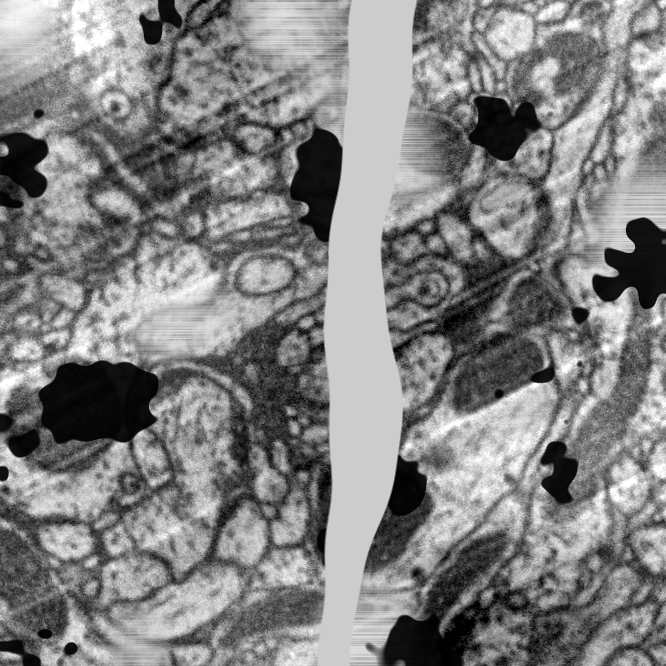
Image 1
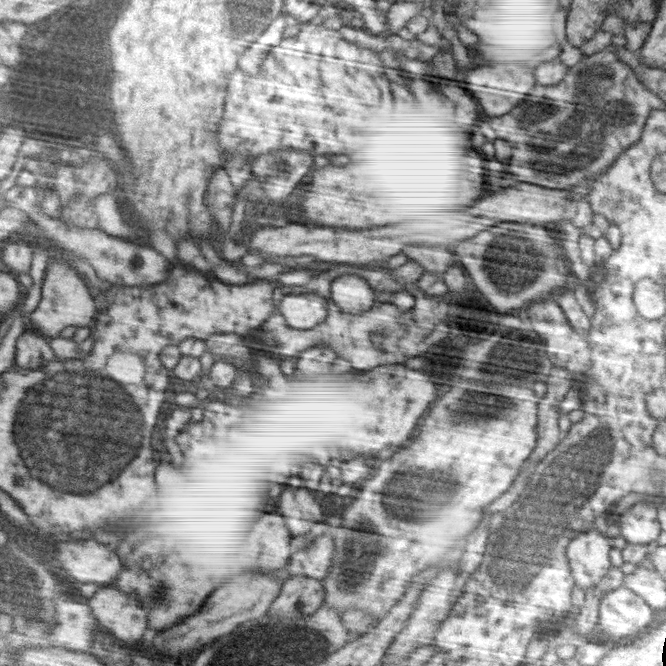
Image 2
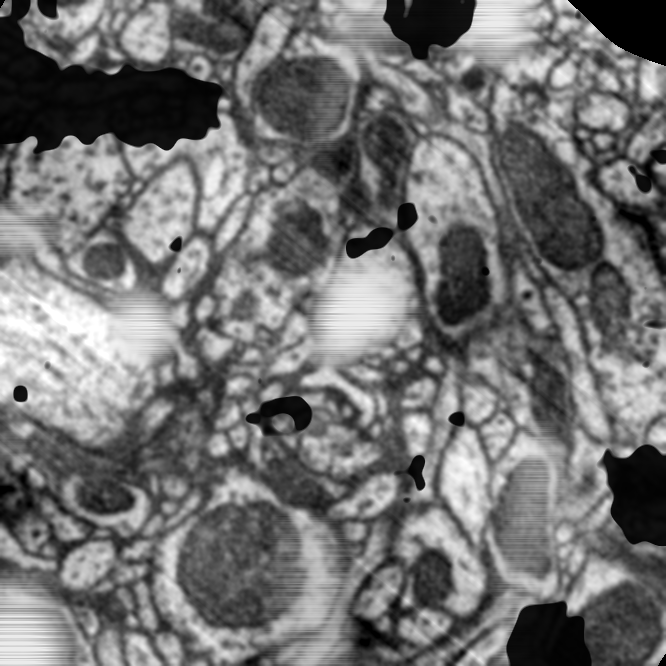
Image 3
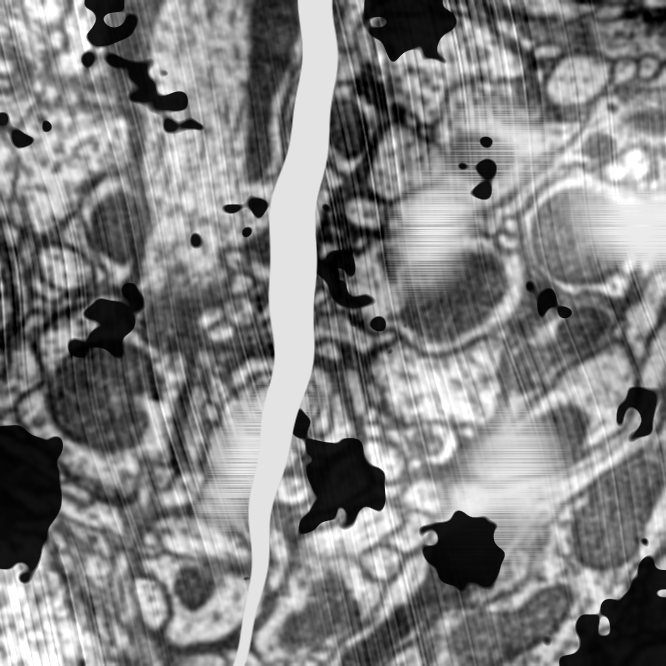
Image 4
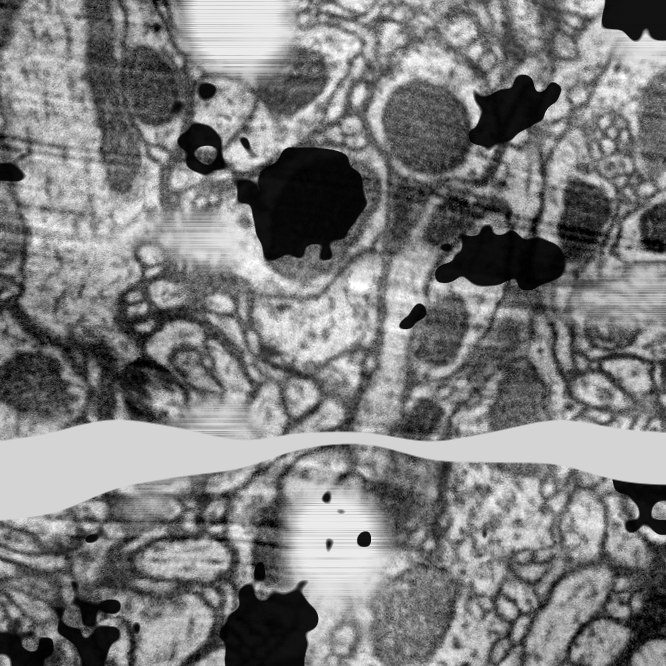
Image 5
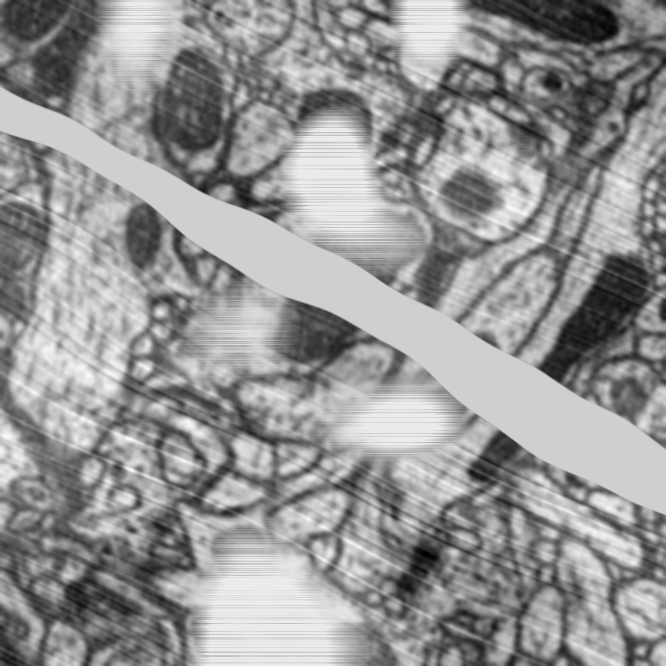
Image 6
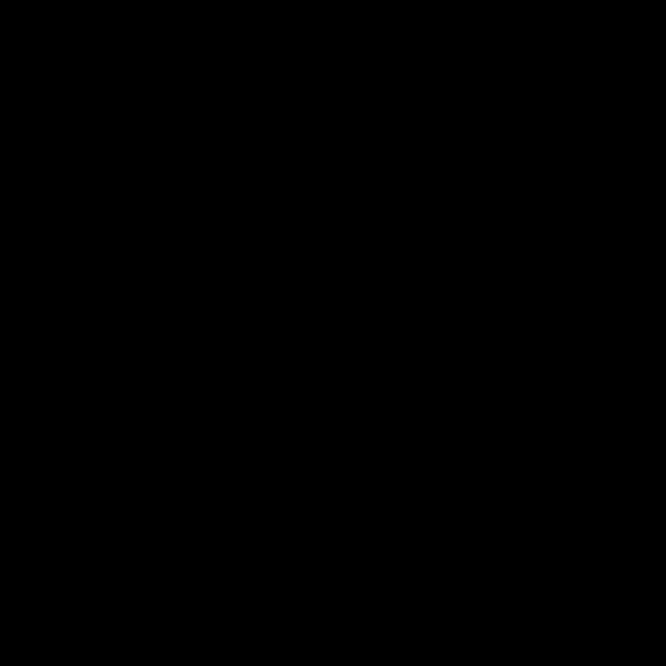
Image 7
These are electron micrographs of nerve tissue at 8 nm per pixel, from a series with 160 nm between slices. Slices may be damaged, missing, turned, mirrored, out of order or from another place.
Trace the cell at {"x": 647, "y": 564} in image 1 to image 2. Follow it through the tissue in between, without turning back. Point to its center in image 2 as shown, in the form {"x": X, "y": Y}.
{"x": 621, "y": 614}

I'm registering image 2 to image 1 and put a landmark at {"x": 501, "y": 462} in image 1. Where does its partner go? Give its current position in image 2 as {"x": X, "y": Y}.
{"x": 464, "y": 506}

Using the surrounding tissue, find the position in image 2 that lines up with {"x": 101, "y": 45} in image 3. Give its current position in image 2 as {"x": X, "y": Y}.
{"x": 463, "y": 58}

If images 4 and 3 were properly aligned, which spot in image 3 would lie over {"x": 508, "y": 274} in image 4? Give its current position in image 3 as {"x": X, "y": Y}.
{"x": 306, "y": 176}

